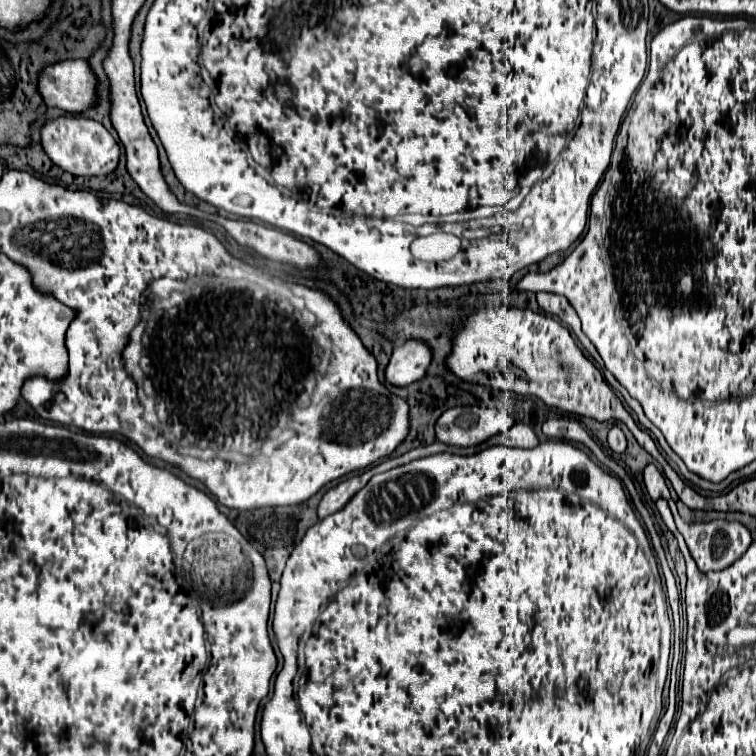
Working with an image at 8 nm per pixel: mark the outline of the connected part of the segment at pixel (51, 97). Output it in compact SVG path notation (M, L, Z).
M66 59L54 65L46 65L38 75L36 89L48 107L58 107L68 113L80 113L80 111L86 111L94 103L96 99L94 87L96 87L96 79L90 73L88 63L84 59Z

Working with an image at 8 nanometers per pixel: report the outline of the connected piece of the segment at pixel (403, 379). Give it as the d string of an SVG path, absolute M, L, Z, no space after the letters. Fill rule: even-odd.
M406 341L396 347L386 367L386 381L394 387L406 387L424 377L430 365L430 349L422 341Z

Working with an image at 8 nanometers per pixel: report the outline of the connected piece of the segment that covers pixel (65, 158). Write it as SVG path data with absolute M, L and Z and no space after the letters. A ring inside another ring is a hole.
M60 115L48 119L40 129L40 143L50 161L72 175L106 175L116 169L120 157L120 147L114 137L104 129L104 125L88 117Z

